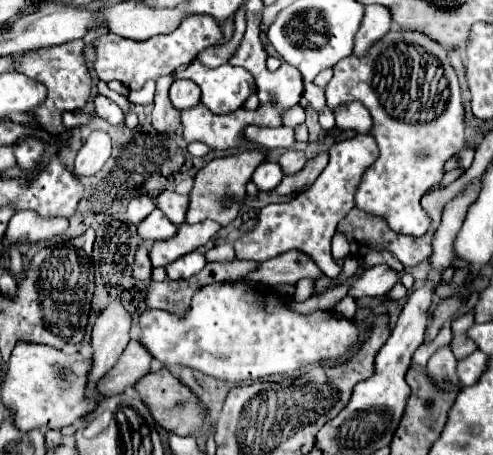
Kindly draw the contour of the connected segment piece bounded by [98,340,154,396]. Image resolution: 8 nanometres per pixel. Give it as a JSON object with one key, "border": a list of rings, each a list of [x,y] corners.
{"border":[[[130,340],[124,354],[120,356],[120,362],[100,380],[98,390],[104,396],[124,392],[126,388],[134,386],[142,376],[150,372],[152,360],[154,356],[148,354],[148,350],[138,340]]]}

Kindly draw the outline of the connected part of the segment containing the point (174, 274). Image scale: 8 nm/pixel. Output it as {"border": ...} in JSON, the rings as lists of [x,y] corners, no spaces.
{"border":[[[194,250],[194,252],[186,254],[184,258],[178,258],[176,262],[168,264],[168,266],[166,266],[166,272],[168,272],[168,278],[170,278],[170,280],[182,280],[182,278],[194,276],[194,274],[200,272],[204,266],[206,266],[206,258],[202,258],[202,254]]]}

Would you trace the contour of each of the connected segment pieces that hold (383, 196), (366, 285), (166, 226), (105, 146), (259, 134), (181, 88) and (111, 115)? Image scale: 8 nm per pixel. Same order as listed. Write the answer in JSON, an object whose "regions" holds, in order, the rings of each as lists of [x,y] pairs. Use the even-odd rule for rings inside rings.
{"regions":[[[[390,30],[380,42],[376,42],[368,56],[348,56],[334,66],[334,76],[330,80],[330,86],[326,88],[326,100],[330,108],[360,100],[368,108],[374,122],[370,136],[376,140],[379,154],[376,162],[364,172],[362,182],[356,190],[356,208],[370,216],[384,218],[394,232],[412,236],[422,236],[424,232],[428,232],[432,220],[420,206],[420,198],[426,190],[442,182],[446,160],[466,146],[464,104],[456,72],[448,60],[448,52],[442,46],[430,42],[428,36],[422,36],[418,32]],[[420,58],[426,58],[434,68],[414,68],[414,62]]],[[[380,264],[380,266],[374,266],[374,268],[368,268],[348,290],[348,294],[352,298],[364,298],[364,296],[384,296],[394,284],[398,284],[398,272],[392,270],[390,266],[386,264]]],[[[158,208],[138,226],[138,236],[144,240],[168,240],[178,232],[178,226],[174,226]]],[[[92,132],[76,156],[74,174],[76,176],[96,174],[106,164],[110,154],[112,154],[110,136],[106,132]]],[[[254,126],[246,128],[246,138],[248,142],[266,146],[266,148],[294,148],[296,144],[296,136],[294,136],[294,128],[264,128],[264,130],[256,130]]],[[[176,78],[174,84],[170,86],[170,100],[172,100],[174,108],[178,108],[178,110],[194,108],[200,102],[200,88],[192,80]]],[[[96,96],[94,98],[94,112],[96,112],[96,116],[108,120],[110,124],[118,124],[118,122],[124,120],[124,112],[120,110],[120,106],[114,104],[106,96]]]]}

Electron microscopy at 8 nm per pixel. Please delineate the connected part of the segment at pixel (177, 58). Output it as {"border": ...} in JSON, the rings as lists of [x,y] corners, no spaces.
{"border":[[[186,14],[174,32],[160,34],[142,42],[122,38],[114,32],[104,32],[92,42],[92,48],[96,52],[94,72],[104,82],[118,80],[130,90],[140,90],[148,80],[158,80],[160,76],[174,74],[182,64],[190,64],[204,48],[216,46],[220,38],[222,26],[216,18],[210,18],[208,14]]]}

